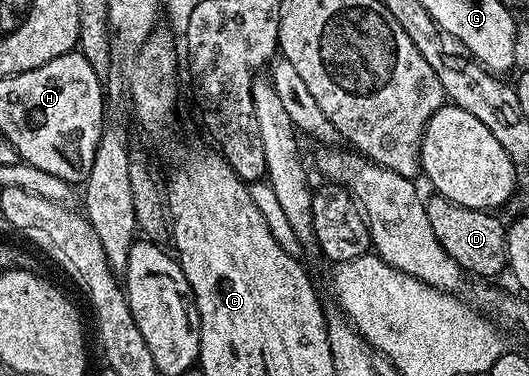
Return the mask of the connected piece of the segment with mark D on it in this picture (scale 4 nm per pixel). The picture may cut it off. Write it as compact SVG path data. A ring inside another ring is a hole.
M439 195L429 196L424 210L442 251L446 251L465 274L472 276L473 273L476 279L496 279L492 277L508 269L508 230L505 222L496 218L495 212L462 207Z

